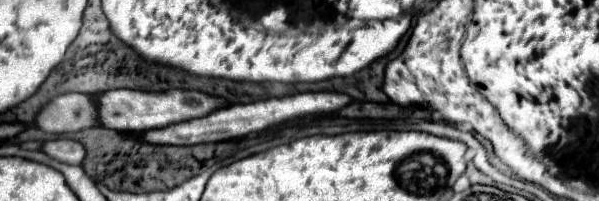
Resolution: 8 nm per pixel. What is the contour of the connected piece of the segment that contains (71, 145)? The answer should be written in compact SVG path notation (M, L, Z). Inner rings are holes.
M67 138L45 140L41 144L41 152L45 152L47 156L51 156L59 162L65 162L65 164L81 164L83 156L85 156L83 144L79 144L75 140L67 140Z

